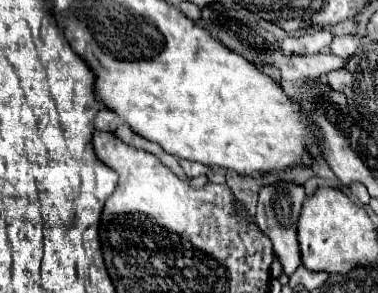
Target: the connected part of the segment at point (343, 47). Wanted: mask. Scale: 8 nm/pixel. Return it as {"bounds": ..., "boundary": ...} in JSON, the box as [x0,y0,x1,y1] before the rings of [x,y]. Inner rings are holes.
{"bounds":[330,36,362,56],"boundary":[[[342,36],[342,38],[334,38],[330,42],[330,50],[336,56],[352,56],[358,50],[358,44],[362,42],[360,36]]]}

